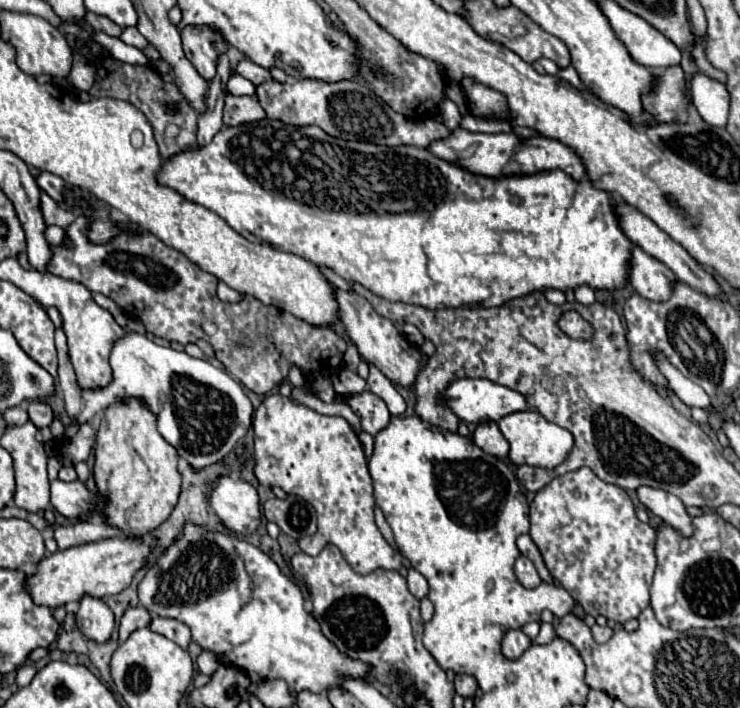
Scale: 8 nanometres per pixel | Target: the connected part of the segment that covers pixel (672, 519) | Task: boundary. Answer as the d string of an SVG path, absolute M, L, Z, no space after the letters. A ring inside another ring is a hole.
M642 486L636 492L638 492L640 502L650 512L654 512L658 518L662 518L662 522L666 522L668 526L678 530L678 534L682 534L684 538L690 538L690 534L694 534L692 516L688 514L686 506L682 504L682 500L678 496L664 492L664 490L648 488L648 486Z

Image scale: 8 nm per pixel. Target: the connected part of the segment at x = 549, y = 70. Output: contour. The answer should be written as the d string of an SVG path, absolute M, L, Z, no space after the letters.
M540 58L540 60L536 60L534 64L534 70L536 72L540 72L540 74L558 74L558 66L552 62L552 60L548 60L548 58Z

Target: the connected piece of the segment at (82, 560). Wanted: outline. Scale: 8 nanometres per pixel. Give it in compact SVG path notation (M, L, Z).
M106 538L74 546L68 550L58 550L46 556L38 564L38 574L28 578L28 592L36 604L56 608L72 600L80 600L84 594L104 598L108 594L118 594L130 586L132 576L148 564L148 554L152 546L144 538Z

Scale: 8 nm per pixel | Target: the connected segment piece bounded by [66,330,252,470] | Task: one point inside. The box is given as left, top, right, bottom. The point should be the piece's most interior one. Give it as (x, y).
(211, 413)

